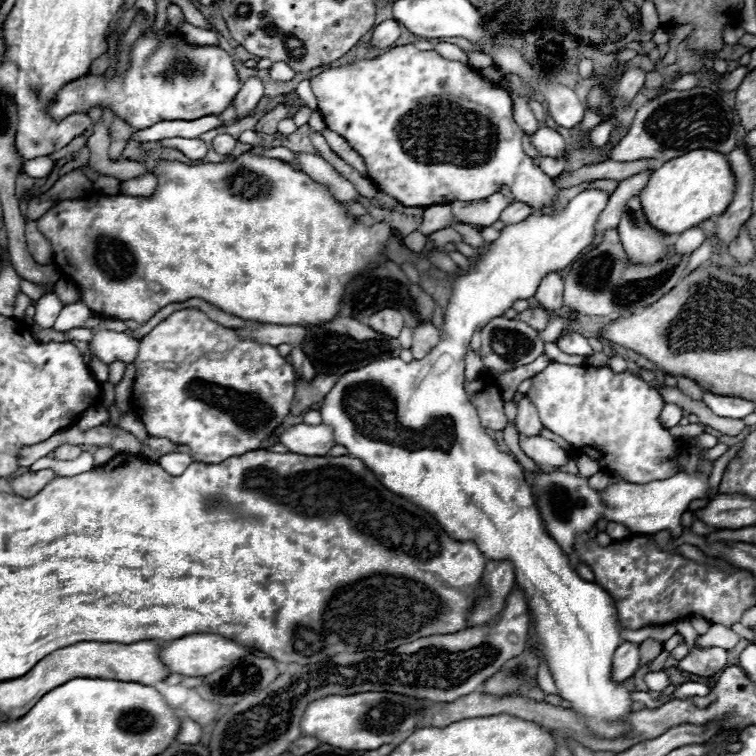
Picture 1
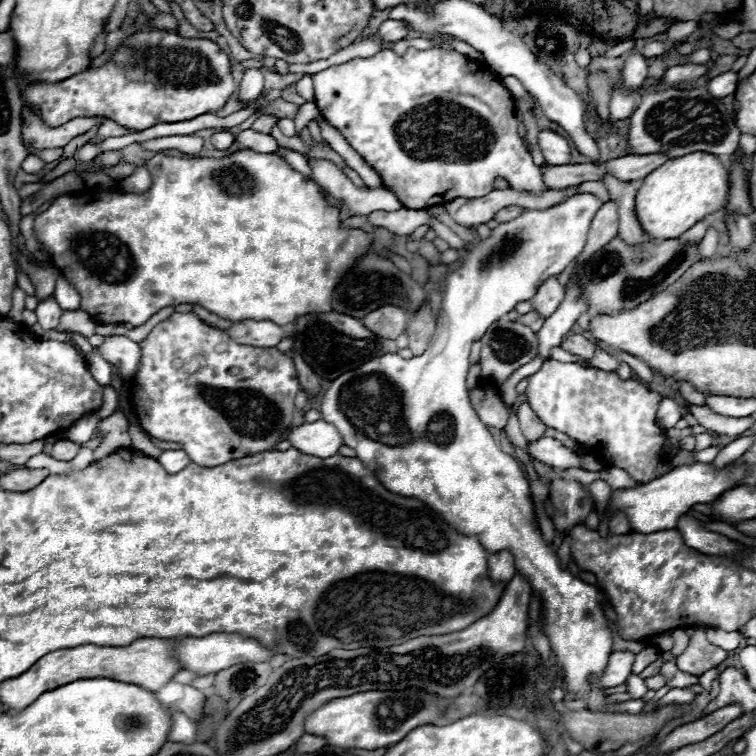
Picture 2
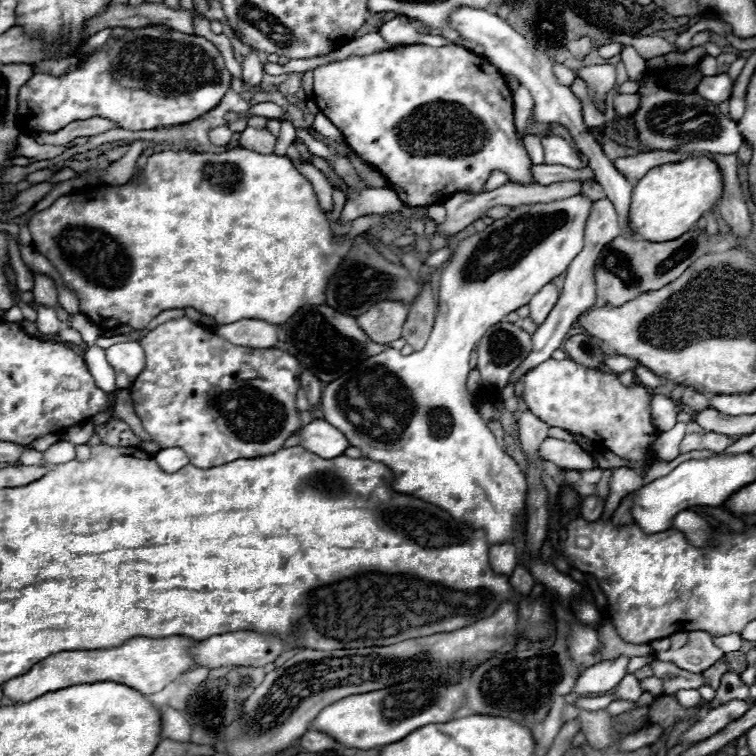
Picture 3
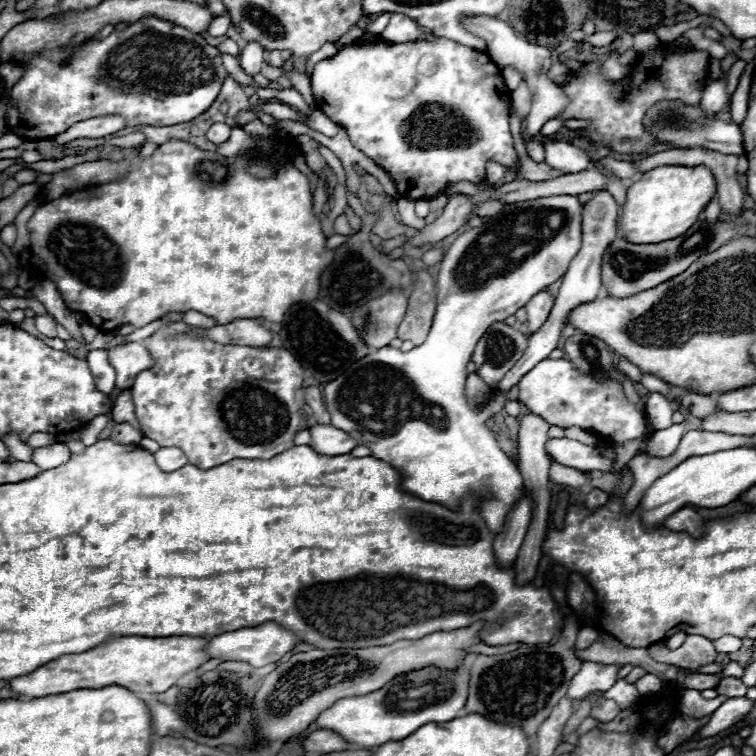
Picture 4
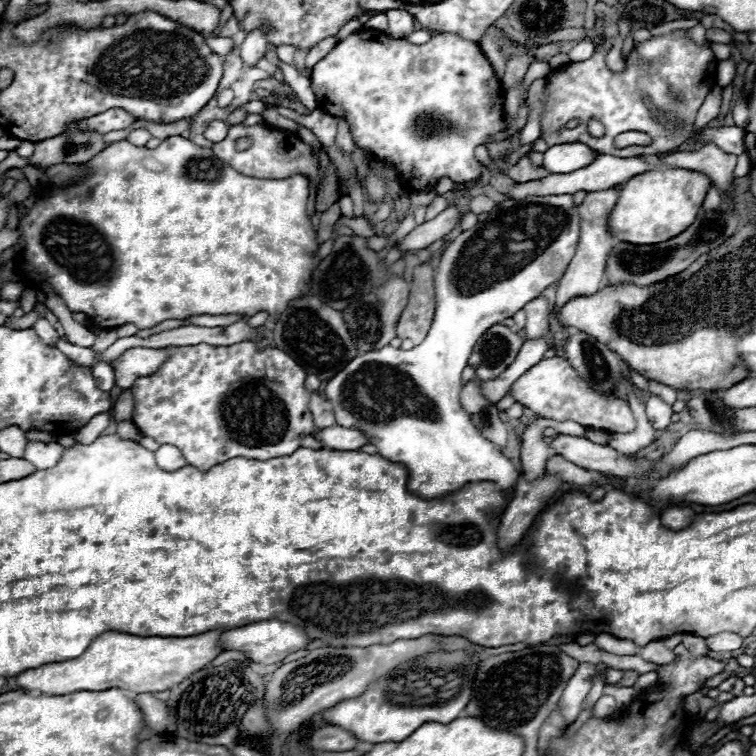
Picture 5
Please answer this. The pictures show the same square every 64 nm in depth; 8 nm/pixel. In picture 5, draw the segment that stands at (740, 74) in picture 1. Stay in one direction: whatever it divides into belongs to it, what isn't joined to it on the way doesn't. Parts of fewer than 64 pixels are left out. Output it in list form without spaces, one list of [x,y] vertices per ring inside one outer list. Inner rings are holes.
[[[712,86],[712,90],[708,92],[704,104],[700,106],[700,110],[696,114],[696,126],[702,128],[710,120],[714,120],[718,116],[718,112],[720,112],[720,106],[722,106],[722,88],[720,86]]]

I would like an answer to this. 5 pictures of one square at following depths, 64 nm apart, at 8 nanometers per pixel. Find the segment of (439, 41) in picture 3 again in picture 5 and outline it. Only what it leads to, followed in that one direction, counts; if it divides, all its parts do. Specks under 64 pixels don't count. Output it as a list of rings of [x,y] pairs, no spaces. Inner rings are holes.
[[[388,10],[388,30],[390,38],[408,38],[414,32],[414,18],[406,10]]]

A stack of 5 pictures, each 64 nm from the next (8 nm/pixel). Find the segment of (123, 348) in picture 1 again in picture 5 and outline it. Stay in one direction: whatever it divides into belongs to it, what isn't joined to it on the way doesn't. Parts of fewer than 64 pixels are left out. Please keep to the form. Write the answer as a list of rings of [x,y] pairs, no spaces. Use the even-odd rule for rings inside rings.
[[[130,348],[118,356],[112,366],[116,370],[116,386],[130,388],[140,374],[154,374],[160,368],[160,362],[166,362],[166,350],[154,348]]]

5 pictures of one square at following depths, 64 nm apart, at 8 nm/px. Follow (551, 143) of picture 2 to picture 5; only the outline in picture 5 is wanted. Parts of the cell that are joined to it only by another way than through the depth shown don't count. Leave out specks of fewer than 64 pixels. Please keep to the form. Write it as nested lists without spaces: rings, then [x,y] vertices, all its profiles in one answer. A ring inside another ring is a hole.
[[[582,142],[556,144],[544,152],[544,168],[550,174],[568,174],[572,170],[590,166],[594,158],[594,152]]]

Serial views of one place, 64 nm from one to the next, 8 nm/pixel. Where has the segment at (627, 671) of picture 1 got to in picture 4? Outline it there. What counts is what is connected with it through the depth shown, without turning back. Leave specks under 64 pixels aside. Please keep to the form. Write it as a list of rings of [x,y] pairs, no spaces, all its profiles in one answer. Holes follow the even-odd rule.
[[[582,662],[582,668],[576,674],[576,678],[572,678],[572,686],[566,696],[578,702],[586,698],[586,694],[610,690],[618,680],[620,668],[622,666],[618,664],[606,666],[606,664],[596,664],[596,662]]]

